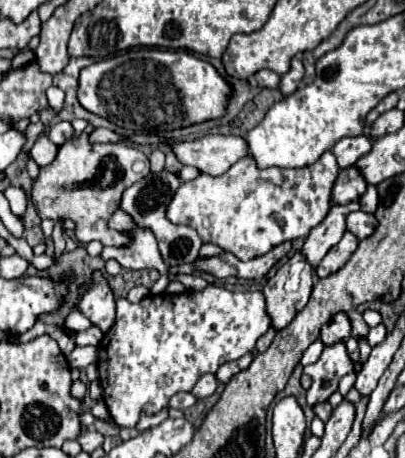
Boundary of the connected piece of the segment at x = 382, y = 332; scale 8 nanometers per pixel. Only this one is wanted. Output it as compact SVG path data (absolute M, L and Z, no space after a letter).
M379 324L379 326L371 328L371 332L369 332L369 336L367 336L367 342L369 342L371 346L377 346L377 344L381 344L381 342L385 340L385 336L387 336L387 328L385 328L383 324Z

